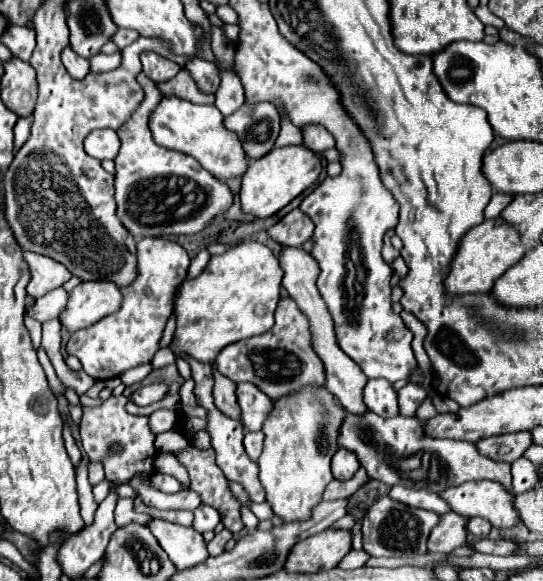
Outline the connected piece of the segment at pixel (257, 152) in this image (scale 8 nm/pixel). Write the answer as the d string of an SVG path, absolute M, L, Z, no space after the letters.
M272 102L244 104L226 116L226 128L234 130L250 160L256 160L274 148L280 132L280 114Z

